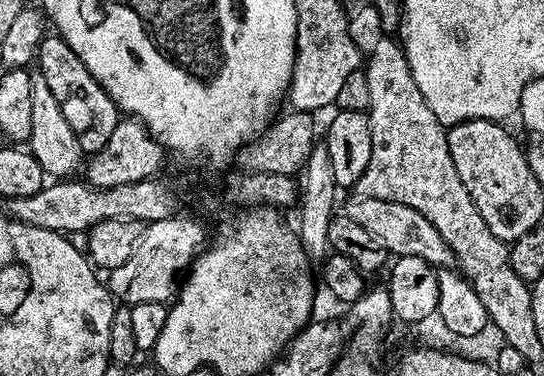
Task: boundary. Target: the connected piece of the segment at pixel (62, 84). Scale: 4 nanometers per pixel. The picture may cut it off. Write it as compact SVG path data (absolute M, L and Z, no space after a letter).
M48 35L41 41L38 50L38 72L46 79L50 91L54 91L54 99L58 99L58 107L62 107L62 115L66 115L66 123L70 123L70 131L74 131L85 154L100 153L102 147L106 147L110 134L114 132L114 127L122 120L122 114L110 99L110 95L106 95L106 91L98 83L98 79L94 79L94 75L90 75L90 71L86 69L86 63L82 63L82 59L78 59L78 55L74 55L74 51L70 51L70 43L66 43L59 35Z

